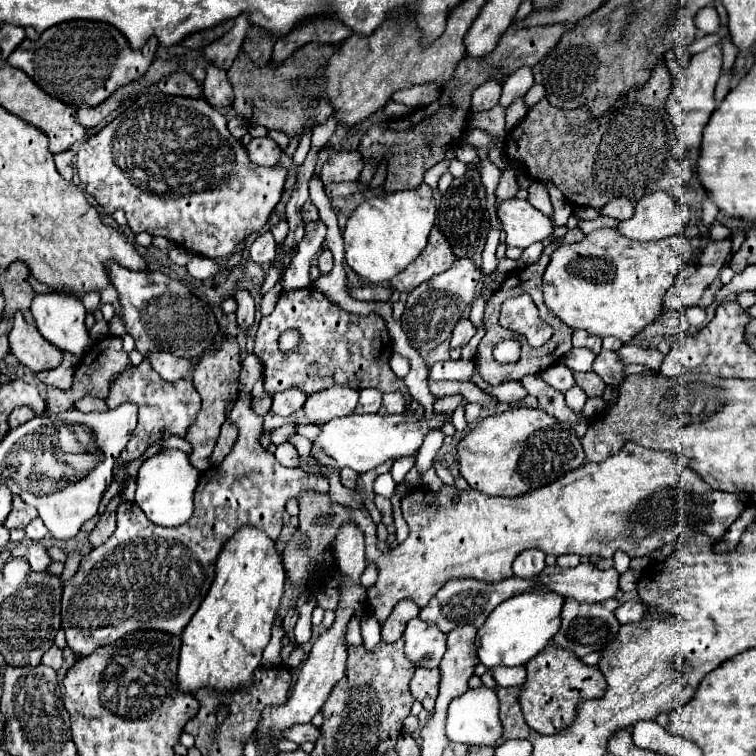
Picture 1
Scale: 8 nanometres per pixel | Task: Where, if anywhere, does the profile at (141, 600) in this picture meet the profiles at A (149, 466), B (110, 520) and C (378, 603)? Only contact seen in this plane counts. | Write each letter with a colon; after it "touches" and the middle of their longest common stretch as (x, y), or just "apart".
A: touches (171, 526)
B: touches (115, 526)
C: touches (310, 491)

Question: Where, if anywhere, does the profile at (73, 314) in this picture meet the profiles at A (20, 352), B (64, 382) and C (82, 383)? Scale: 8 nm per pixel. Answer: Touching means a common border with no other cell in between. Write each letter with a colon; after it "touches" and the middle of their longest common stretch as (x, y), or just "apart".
A: touches (47, 340)
B: touches (75, 357)
C: touches (87, 351)

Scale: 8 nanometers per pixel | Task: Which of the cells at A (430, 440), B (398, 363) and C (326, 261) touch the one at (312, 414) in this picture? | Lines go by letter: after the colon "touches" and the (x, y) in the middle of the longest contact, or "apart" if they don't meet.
A: apart
B: apart
C: apart

